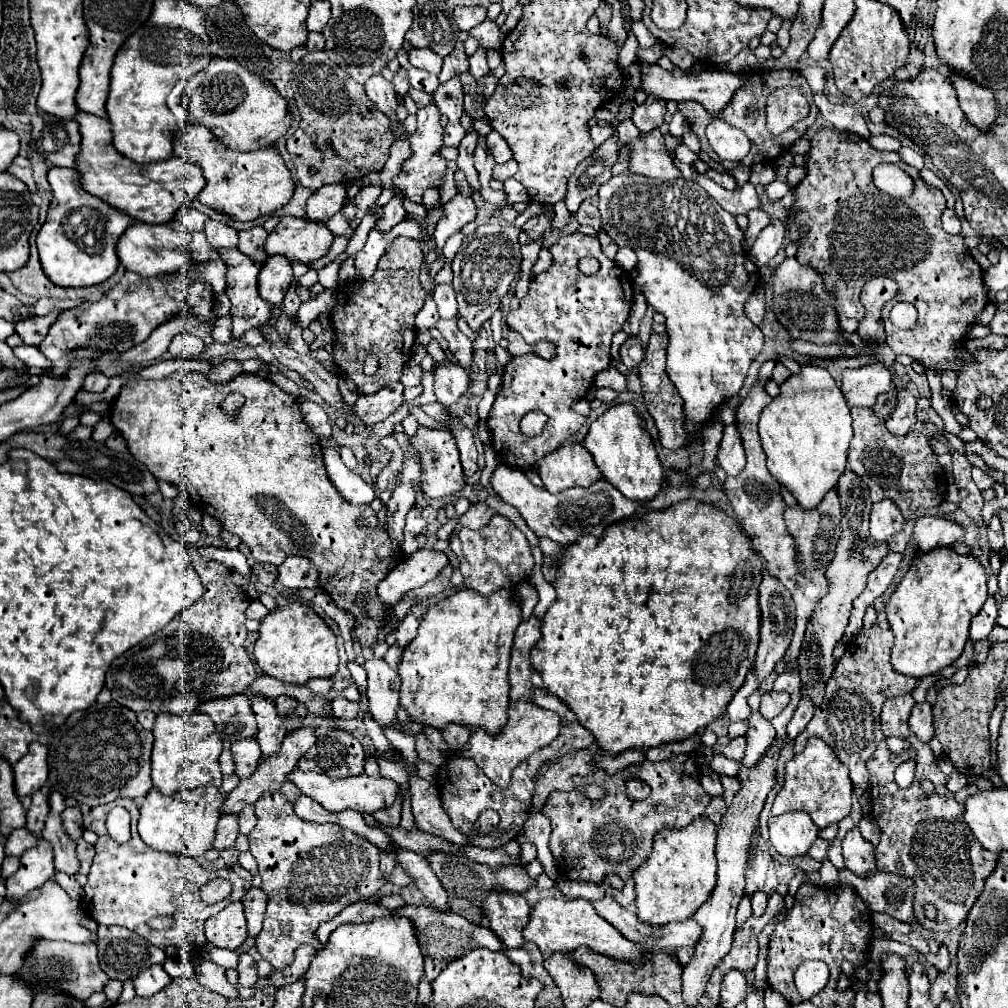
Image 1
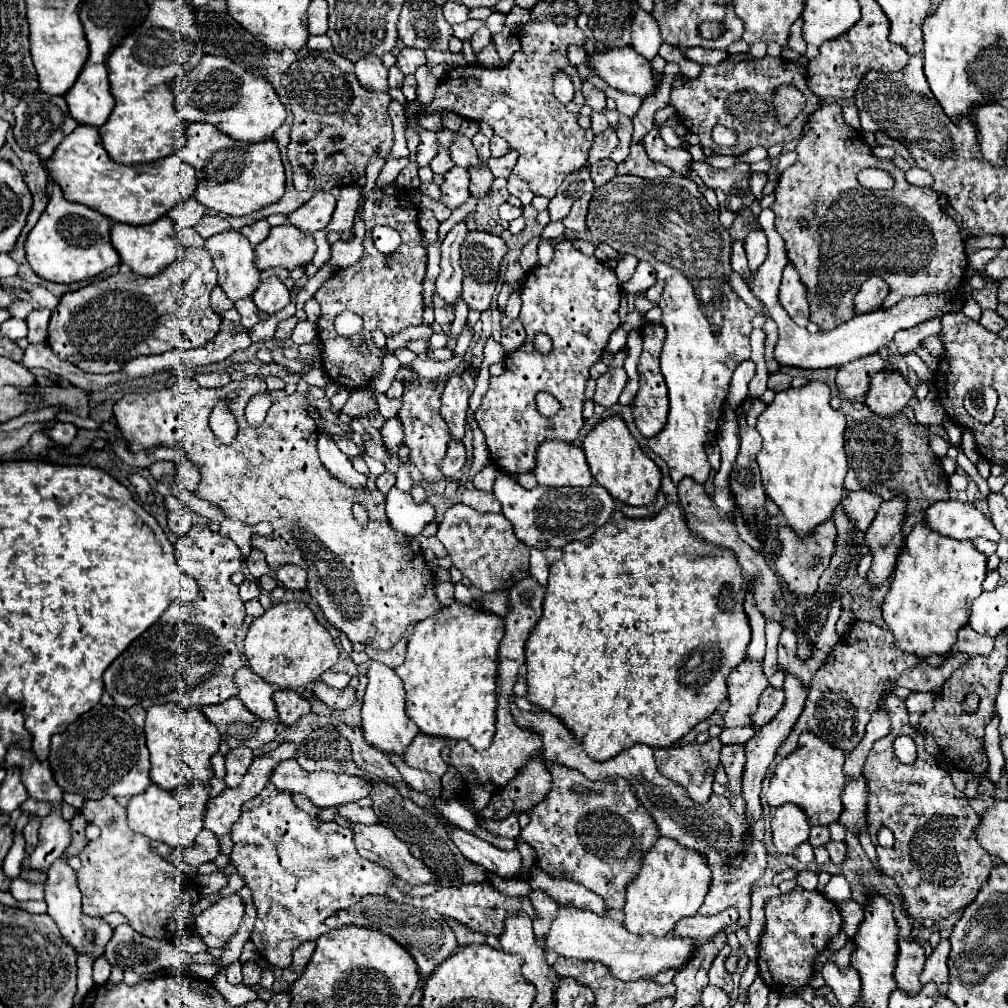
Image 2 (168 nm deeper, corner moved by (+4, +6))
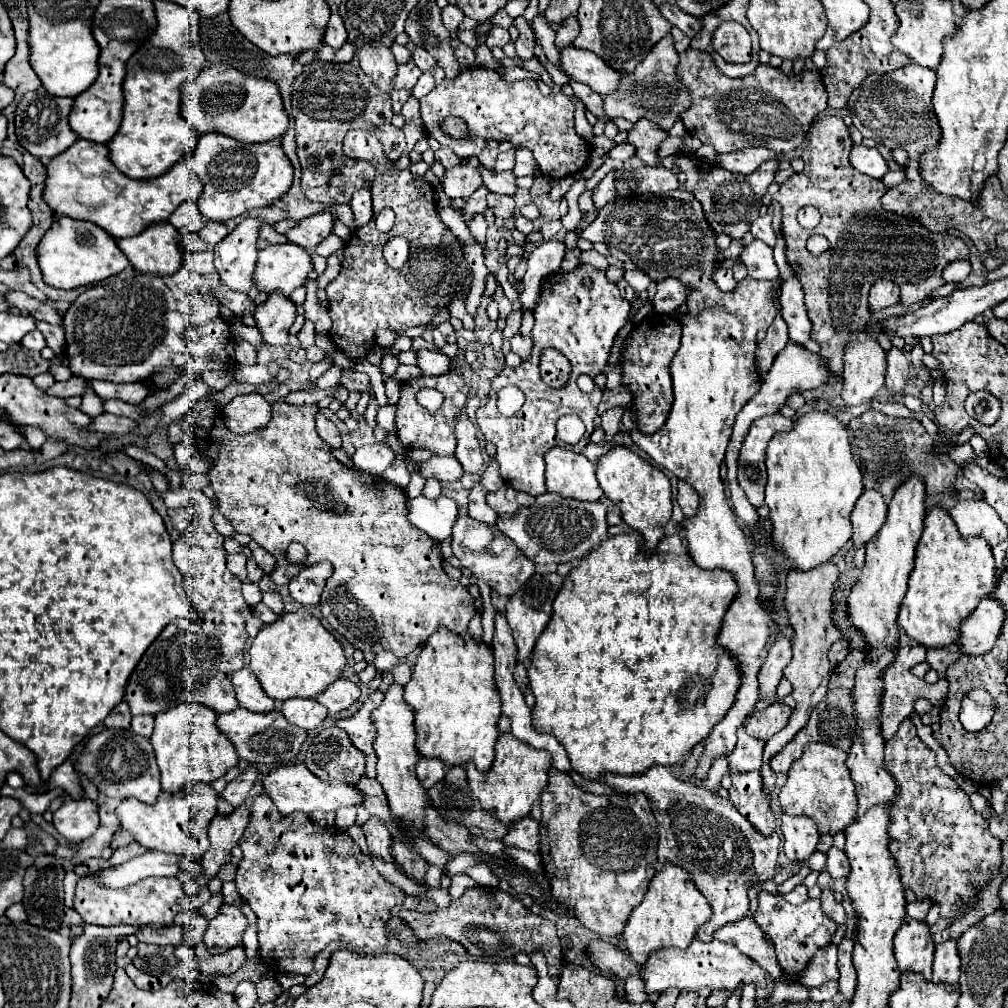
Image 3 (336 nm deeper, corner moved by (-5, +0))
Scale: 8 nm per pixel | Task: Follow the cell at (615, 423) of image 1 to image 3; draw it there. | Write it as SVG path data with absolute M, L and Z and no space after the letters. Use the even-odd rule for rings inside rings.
M614 446L604 456L600 456L596 460L596 478L604 494L622 510L624 522L644 536L648 548L654 548L654 544L658 544L664 536L664 526L672 516L670 480L628 446Z

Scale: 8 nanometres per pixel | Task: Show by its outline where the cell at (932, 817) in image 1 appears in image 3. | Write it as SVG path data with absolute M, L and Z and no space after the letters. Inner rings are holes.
M910 718L900 724L896 738L886 742L884 760L890 776L896 782L896 798L892 802L888 824L888 848L900 870L902 886L910 888L918 900L930 900L932 904L938 904L942 918L954 918L968 912L978 904L980 894L990 884L990 880L1000 874L1002 842L990 834L988 822L980 812L972 808L970 796L962 794L958 782L940 770L936 754L918 738L916 726Z

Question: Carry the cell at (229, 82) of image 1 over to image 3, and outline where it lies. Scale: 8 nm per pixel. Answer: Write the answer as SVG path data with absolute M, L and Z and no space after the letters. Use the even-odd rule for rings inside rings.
M208 66L182 88L182 114L198 134L218 132L240 142L270 142L282 138L288 114L274 82L252 78L230 66Z

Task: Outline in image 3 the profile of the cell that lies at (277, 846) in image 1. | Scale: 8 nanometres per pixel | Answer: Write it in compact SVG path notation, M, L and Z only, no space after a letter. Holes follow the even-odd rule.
M258 794L254 800L252 800L252 806L250 806L250 824L246 826L242 838L238 840L238 846L242 848L244 852L244 858L242 862L238 864L238 870L236 870L236 886L238 886L238 892L240 896L244 898L244 902L250 904L250 908L254 910L254 914L258 916L258 944L260 944L260 956L264 958L264 962L268 964L270 970L274 972L292 972L292 974L310 974L312 972L312 958L316 952L324 950L328 944L332 942L342 942L344 948L354 948L356 952L368 952L368 954L376 954L376 952L382 952L384 950L384 944L386 944L386 930L384 930L384 922L390 918L390 910L398 904L404 902L406 898L406 892L394 884L390 884L388 880L384 880L380 876L380 872L374 868L372 864L372 858L368 854L364 854L360 850L360 846L342 830L336 830L336 828L316 828L310 818L304 814L304 812L294 812L290 816L282 816L278 812L278 808L274 808L274 802L270 798L266 798L266 794Z

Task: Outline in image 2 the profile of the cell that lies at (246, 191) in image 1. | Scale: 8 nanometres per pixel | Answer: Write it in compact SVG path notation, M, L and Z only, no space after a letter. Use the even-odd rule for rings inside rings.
M193 122L187 126L185 146L179 156L197 172L199 184L193 198L213 212L245 216L277 202L285 192L285 170L273 140L247 144L229 138L213 124Z

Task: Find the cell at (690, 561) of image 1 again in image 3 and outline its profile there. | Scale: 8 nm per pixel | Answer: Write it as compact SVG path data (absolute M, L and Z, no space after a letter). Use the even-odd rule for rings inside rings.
M632 530L626 534L612 536L604 540L598 548L588 552L578 566L570 570L566 576L556 600L554 600L554 614L550 618L550 624L538 638L538 644L534 648L530 666L528 666L528 680L530 690L536 698L536 706L532 710L534 728L538 732L554 734L558 740L562 740L562 746L568 752L568 758L572 762L572 768L582 774L584 778L598 780L602 774L642 774L652 764L664 764L672 766L684 760L684 756L702 742L714 724L722 720L722 716L732 708L738 692L738 684L742 684L742 676L738 676L738 664L726 656L726 648L718 648L718 628L722 628L722 616L726 616L726 608L730 606L730 600L734 600L734 592L738 592L738 584L734 584L734 576L728 572L722 572L722 568L714 570L702 570L694 566L690 560L690 554L680 538L680 534L664 536L654 552L642 550L642 536Z

